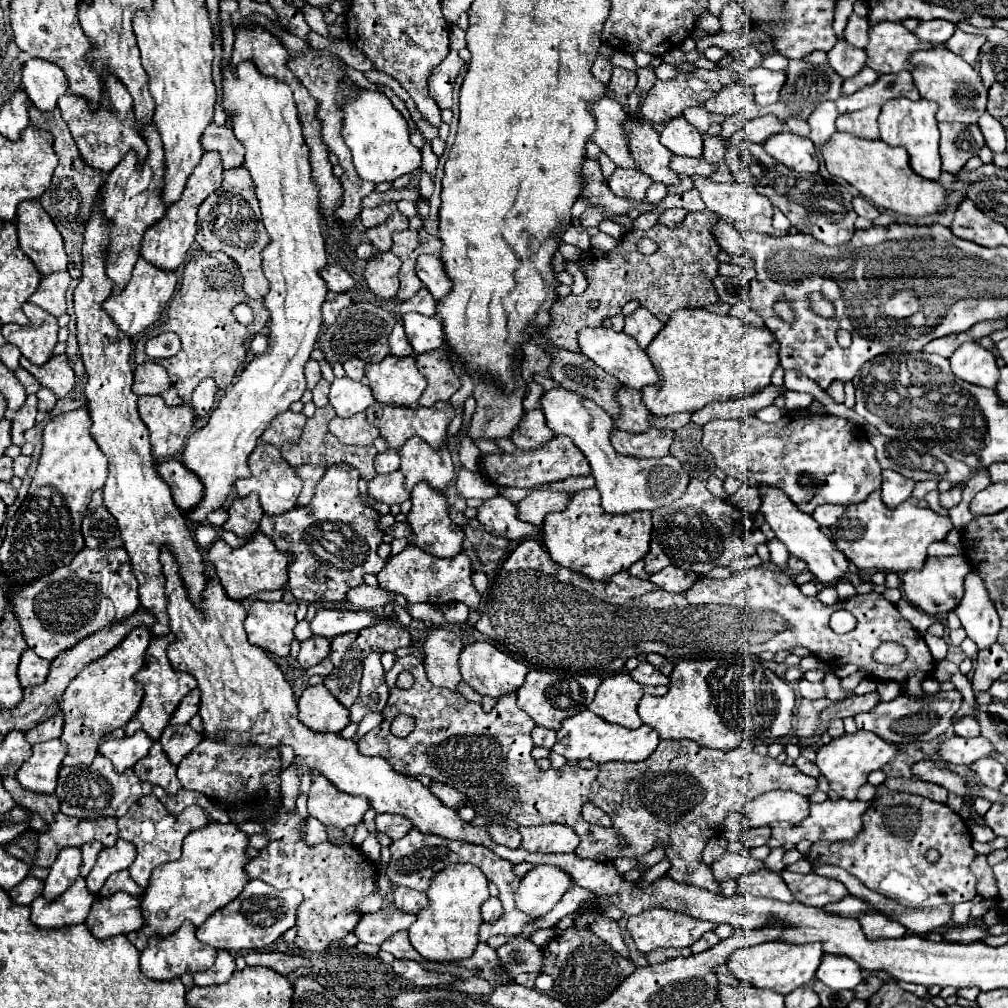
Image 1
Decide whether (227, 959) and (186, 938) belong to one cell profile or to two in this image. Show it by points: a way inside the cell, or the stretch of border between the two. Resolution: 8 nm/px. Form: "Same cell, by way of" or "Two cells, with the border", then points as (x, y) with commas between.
Two cells, with the border (193, 976), (195, 974), (202, 973), (202, 971), (206, 971), (206, 969), (210, 969), (210, 967), (214, 965), (217, 957), (217, 950)

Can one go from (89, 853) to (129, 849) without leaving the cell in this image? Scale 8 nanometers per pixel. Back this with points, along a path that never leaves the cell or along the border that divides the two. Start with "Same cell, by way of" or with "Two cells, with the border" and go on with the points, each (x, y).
Two cells, with the border (85, 878), (88, 876), (88, 873), (90, 873), (90, 871), (92, 870), (92, 867), (94, 867), (98, 853), (103, 848)

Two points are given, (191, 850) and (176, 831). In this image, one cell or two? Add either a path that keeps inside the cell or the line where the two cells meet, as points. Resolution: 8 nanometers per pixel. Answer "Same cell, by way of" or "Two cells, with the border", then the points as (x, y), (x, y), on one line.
Two cells, with the border (143, 890), (146, 890), (151, 874), (156, 867), (180, 859), (181, 848), (186, 835), (206, 827), (210, 821)

